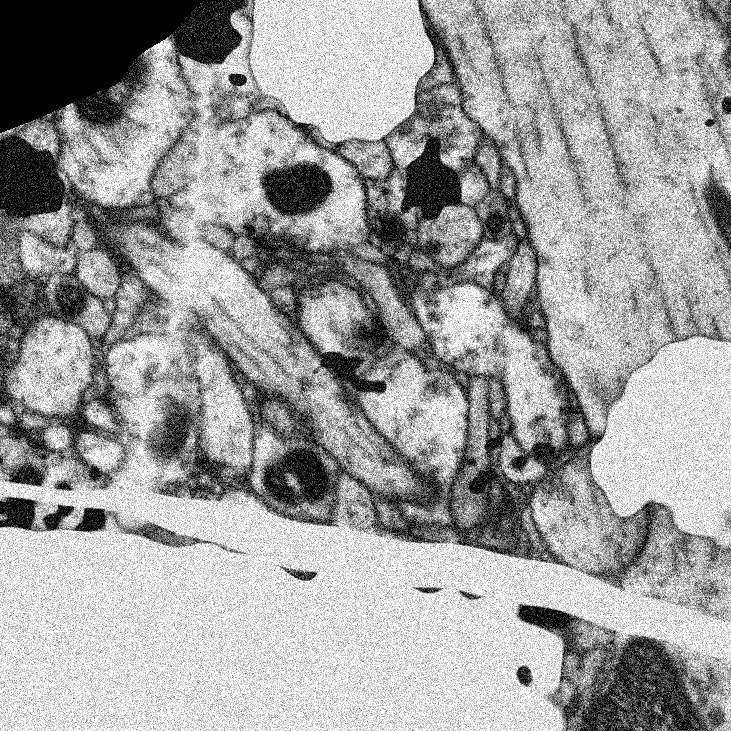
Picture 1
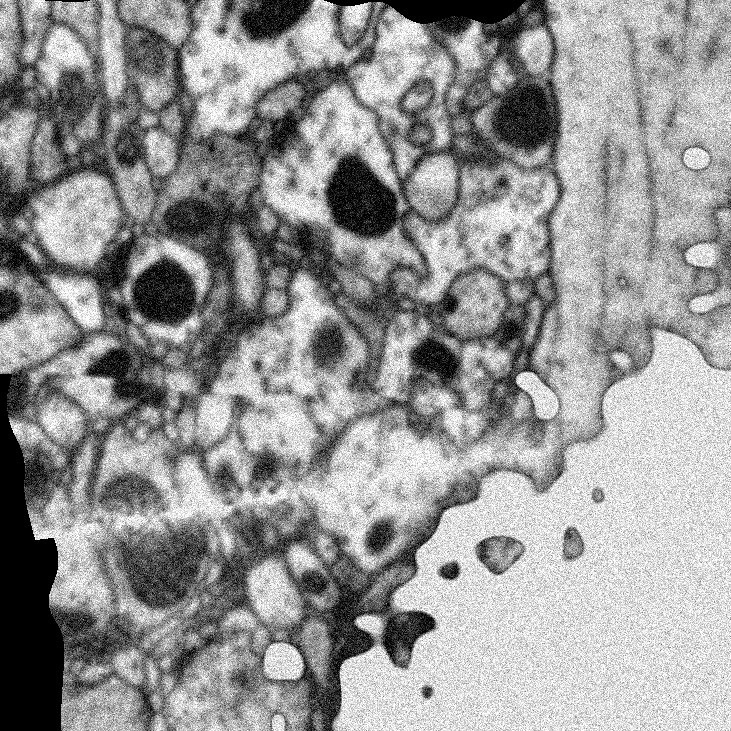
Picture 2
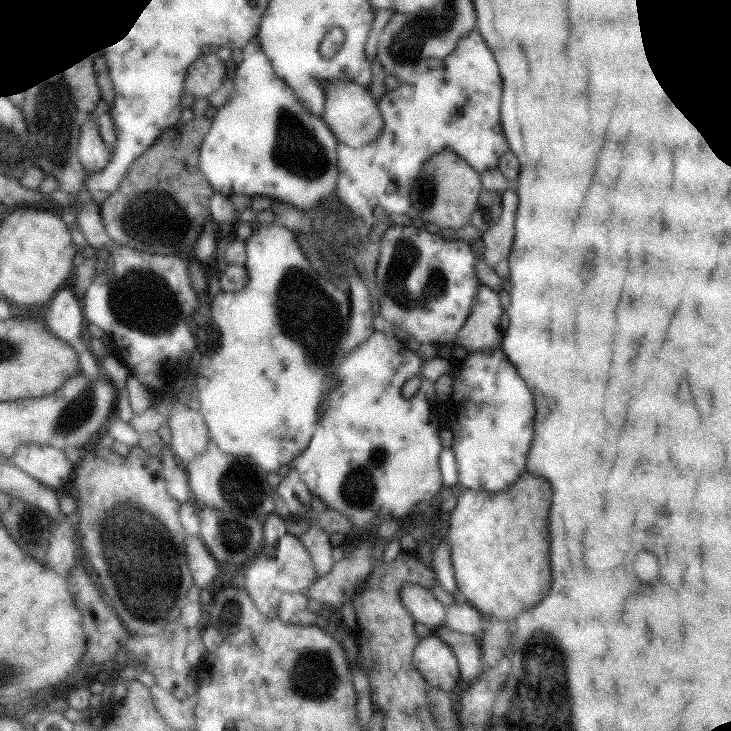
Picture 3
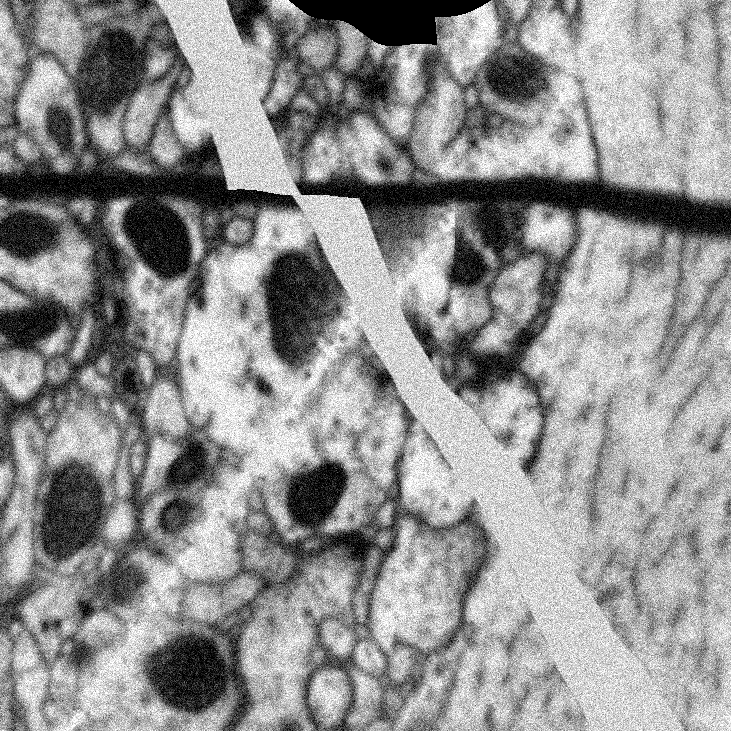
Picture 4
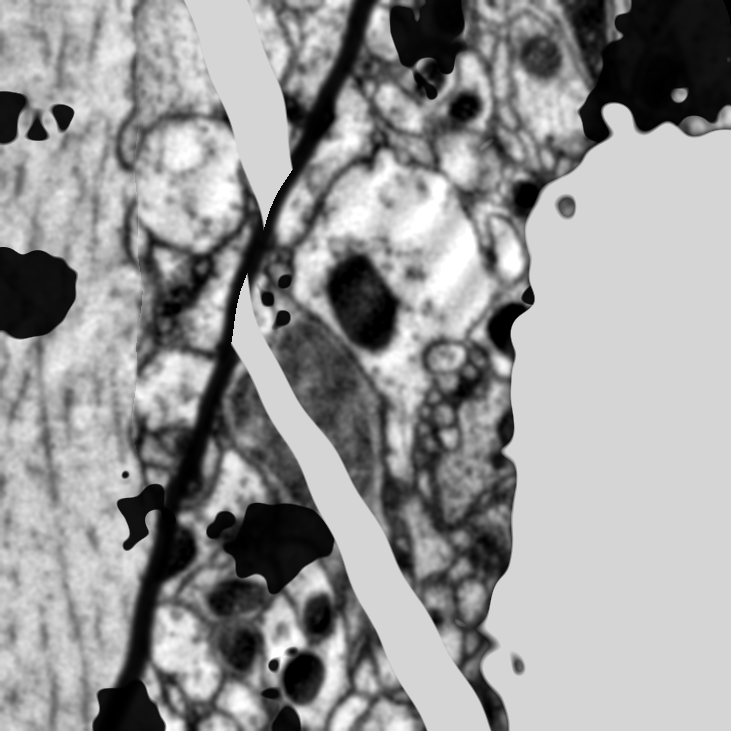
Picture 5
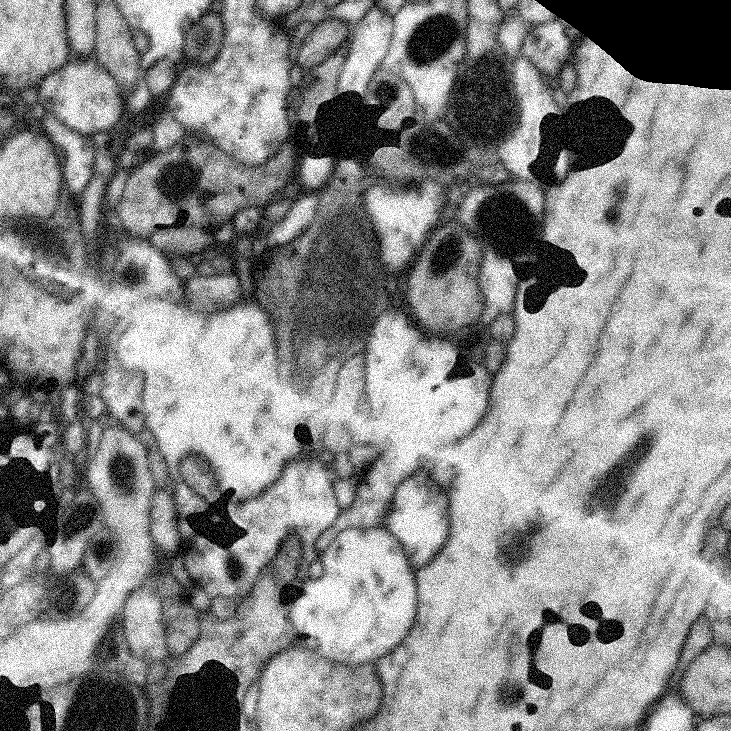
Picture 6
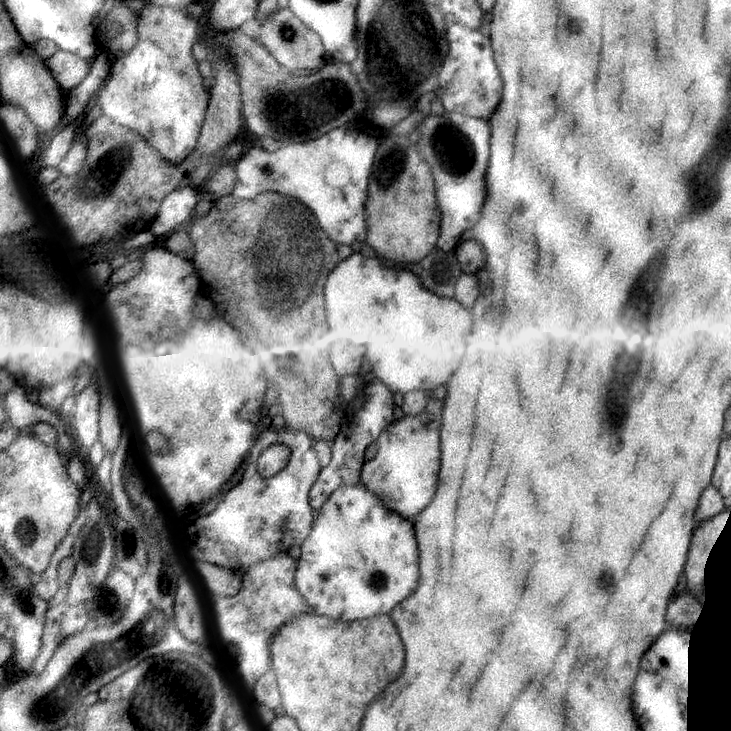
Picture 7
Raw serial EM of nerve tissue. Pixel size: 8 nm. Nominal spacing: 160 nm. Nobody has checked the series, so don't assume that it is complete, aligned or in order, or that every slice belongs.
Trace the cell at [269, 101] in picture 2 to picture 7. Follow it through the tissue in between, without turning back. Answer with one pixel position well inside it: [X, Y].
[237, 2]

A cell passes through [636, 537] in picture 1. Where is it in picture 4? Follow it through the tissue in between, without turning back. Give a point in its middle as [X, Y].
[417, 584]

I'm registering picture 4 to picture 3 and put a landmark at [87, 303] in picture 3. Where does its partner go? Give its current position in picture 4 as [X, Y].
[98, 214]

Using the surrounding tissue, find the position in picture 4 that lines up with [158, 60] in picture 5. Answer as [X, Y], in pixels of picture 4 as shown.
[440, 598]

